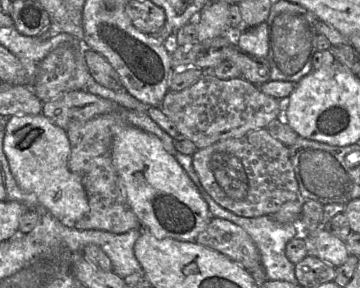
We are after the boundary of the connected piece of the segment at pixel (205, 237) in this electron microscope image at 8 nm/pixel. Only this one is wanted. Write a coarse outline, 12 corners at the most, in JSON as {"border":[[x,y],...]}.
{"border":[[213,217],[195,242],[246,270],[262,265],[249,234]]}

